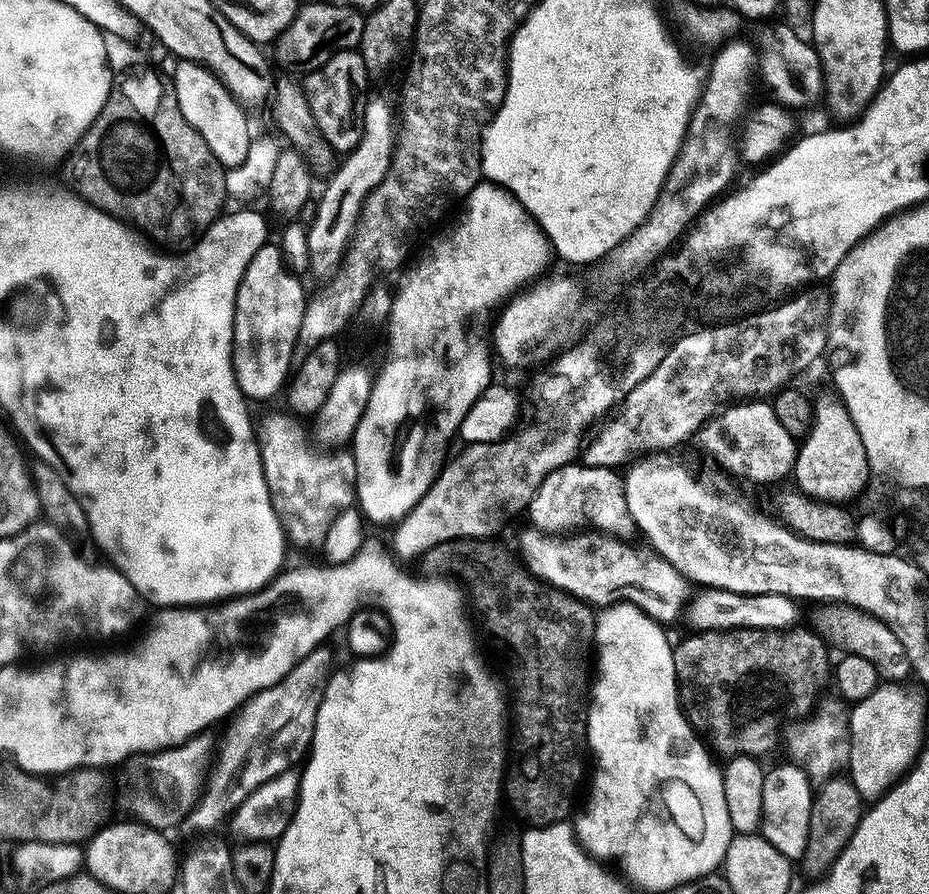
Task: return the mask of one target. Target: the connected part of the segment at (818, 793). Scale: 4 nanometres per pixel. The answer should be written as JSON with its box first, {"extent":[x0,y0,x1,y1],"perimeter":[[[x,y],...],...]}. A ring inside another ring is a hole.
{"extent":[798,778,862,878],"perimeter":[[[833,778],[823,781],[815,789],[810,806],[810,824],[804,843],[804,855],[798,860],[799,866],[804,867],[805,877],[819,878],[831,868],[832,863],[840,857],[841,850],[850,842],[861,815],[862,801],[851,780]]]}

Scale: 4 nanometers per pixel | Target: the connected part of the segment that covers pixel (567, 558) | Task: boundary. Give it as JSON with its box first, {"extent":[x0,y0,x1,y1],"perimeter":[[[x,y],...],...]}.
{"extent":[523,529,687,620],"perimeter":[[[532,529],[523,531],[523,548],[534,564],[534,569],[546,575],[560,587],[568,588],[597,604],[605,598],[621,595],[646,606],[646,610],[664,620],[670,615],[671,608],[680,610],[685,607],[687,579],[660,556],[649,554],[645,560],[632,547],[605,533],[584,533],[577,539],[567,539],[557,543],[547,540]]]}

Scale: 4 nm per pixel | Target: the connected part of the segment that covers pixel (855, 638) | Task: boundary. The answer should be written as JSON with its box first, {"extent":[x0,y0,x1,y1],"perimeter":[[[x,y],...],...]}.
{"extent":[813,602,911,682],"perimeter":[[[836,602],[825,603],[822,612],[813,616],[813,627],[817,633],[823,636],[833,647],[840,646],[853,656],[866,658],[874,662],[881,672],[881,677],[888,682],[898,682],[911,671],[911,664],[904,652],[901,640],[892,630],[872,613],[862,612],[849,605]]]}

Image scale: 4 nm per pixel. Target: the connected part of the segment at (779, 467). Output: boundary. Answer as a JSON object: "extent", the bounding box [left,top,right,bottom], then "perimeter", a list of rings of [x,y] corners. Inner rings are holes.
{"extent":[707,398,797,484],"perimeter":[[[760,398],[740,403],[744,404],[736,404],[733,408],[726,409],[725,412],[717,411],[715,418],[707,421],[708,450],[716,458],[715,463],[721,469],[724,467],[738,476],[745,476],[746,479],[753,480],[756,484],[776,484],[779,480],[786,479],[787,476],[789,479],[796,466],[797,437],[791,436],[786,430],[786,426],[782,426],[782,422],[778,422],[778,414],[774,414],[771,403]]]}

